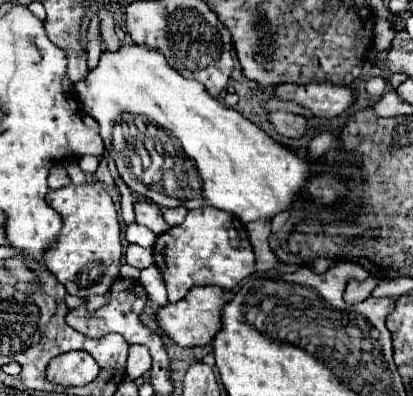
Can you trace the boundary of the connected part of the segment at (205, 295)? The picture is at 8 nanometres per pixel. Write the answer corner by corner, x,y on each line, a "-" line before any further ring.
198,286
194,290
190,290
190,294
176,302
176,304
166,304
164,308
158,310
156,318
160,328
178,344
178,346
206,346
212,342
212,338
218,334
220,330
220,314
222,308
232,300
232,292
230,290
220,290
220,286

